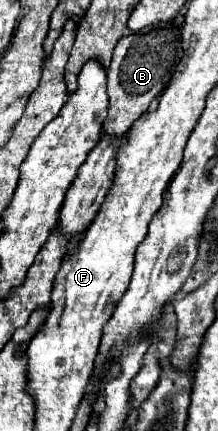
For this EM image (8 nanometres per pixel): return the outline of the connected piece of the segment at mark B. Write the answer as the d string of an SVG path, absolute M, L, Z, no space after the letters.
M172 23L166 27L156 27L150 31L138 31L124 35L114 49L110 67L108 67L108 117L104 121L104 133L124 135L132 123L148 109L152 99L164 91L176 65L182 59L182 29Z

